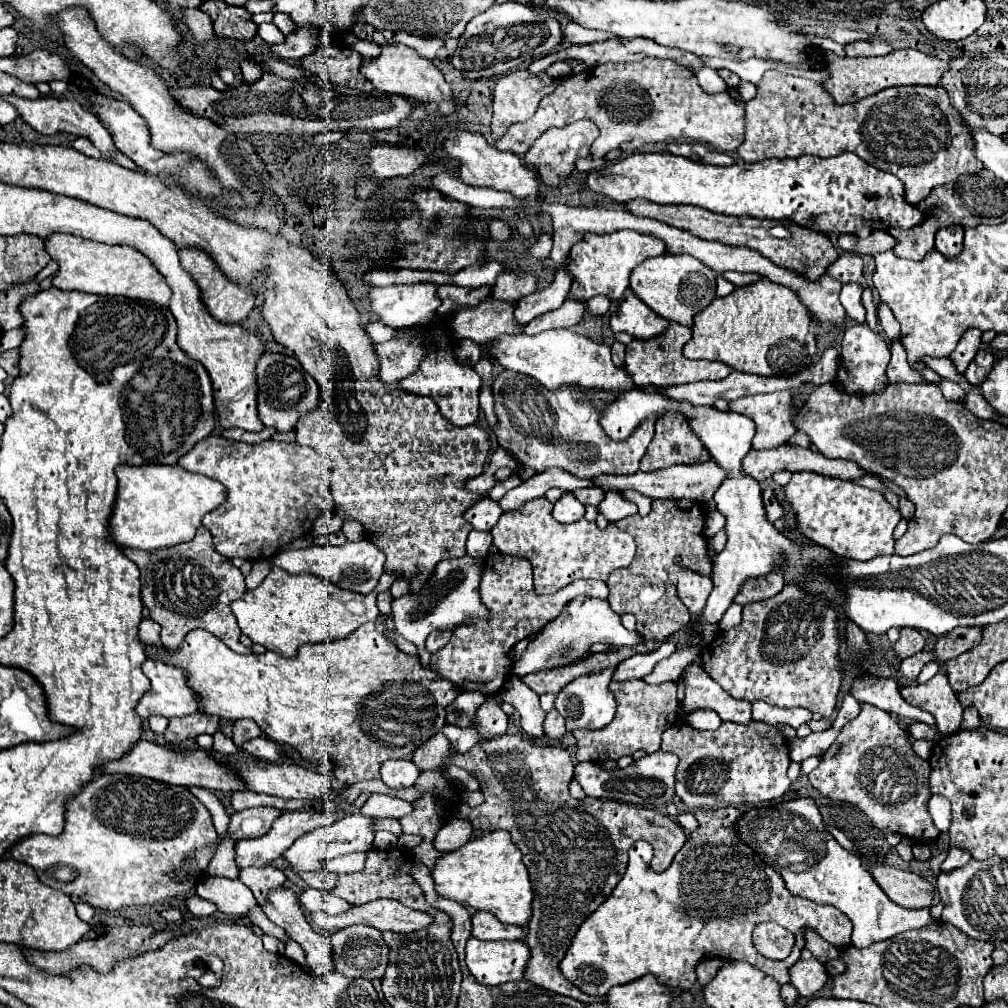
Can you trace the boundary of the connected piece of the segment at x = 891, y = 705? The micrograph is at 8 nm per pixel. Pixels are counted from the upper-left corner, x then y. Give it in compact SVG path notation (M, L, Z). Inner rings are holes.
M858 675L852 683L852 695L862 701L870 703L886 713L894 713L900 717L910 717L928 725L936 725L934 717L918 707L906 703L898 693L898 683L894 679L882 679L874 675Z

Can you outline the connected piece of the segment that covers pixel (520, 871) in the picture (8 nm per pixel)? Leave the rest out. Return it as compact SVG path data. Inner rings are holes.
M506 831L480 835L452 853L444 853L432 871L436 891L442 897L466 903L476 911L490 911L502 923L524 927L532 917L532 883L528 869L522 863L522 853L510 841Z

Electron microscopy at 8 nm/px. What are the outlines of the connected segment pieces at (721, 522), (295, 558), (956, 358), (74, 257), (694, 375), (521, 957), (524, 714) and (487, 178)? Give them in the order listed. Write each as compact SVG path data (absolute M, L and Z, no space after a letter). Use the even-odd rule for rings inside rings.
M712 511L706 515L706 527L704 527L704 535L706 537L714 537L720 529L724 529L726 525L726 517L718 511Z
M362 539L358 543L346 541L344 545L340 546L312 545L306 549L282 551L276 557L276 565L280 565L282 569L286 569L292 575L300 575L300 573L318 575L320 579L324 579L326 583L330 583L334 587L366 595L376 587L380 575L384 573L384 553L380 553L372 541Z
M974 327L966 329L964 335L960 337L960 341L958 341L958 347L950 353L948 359L956 365L956 371L958 371L960 377L964 377L966 367L968 367L970 361L974 359L976 351L978 351L978 347L980 347L980 343L982 343L980 337L982 337L982 331L980 331L980 329L974 329Z
M58 235L46 239L46 251L54 257L60 265L58 275L54 277L52 285L58 289L76 289L84 293L98 293L98 295L122 295L128 299L142 299L152 301L158 305L168 305L170 301L170 287L164 275L154 267L152 259L128 245L106 245L94 243L88 239L80 239L74 235Z
M670 323L660 335L652 339L632 339L632 343L626 345L626 363L624 369L628 371L630 379L638 385L658 385L658 387L670 387L680 383L692 383L692 381L706 381L706 379L724 379L732 373L732 369L726 363L712 363L712 361L690 361L682 357L682 347L686 341L690 341L692 331L690 327Z
M470 937L466 943L468 969L482 985L502 985L508 981L520 981L524 977L528 959L530 959L530 949L522 941L480 941Z
M516 677L510 679L502 689L502 699L516 707L516 711L522 717L522 729L528 735L532 735L532 737L544 735L542 723L544 723L546 713L542 711L540 703L538 703L538 695L526 683L522 683Z
M454 131L444 141L444 149L452 159L458 159L462 163L460 179L468 185L482 185L482 187L492 187L498 191L510 191L518 199L538 197L538 193L540 193L540 181L538 181L536 173L526 169L514 153L498 151L498 149L490 147L480 133Z

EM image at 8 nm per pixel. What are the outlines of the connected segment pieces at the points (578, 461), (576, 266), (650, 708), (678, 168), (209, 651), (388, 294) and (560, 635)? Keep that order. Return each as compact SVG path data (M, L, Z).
M504 371L492 385L494 413L498 417L494 437L510 451L518 465L544 471L548 467L562 467L568 473L594 479L600 475L630 475L638 471L652 435L658 413L646 417L628 439L612 441L600 425L602 407L608 403L608 393L580 391L578 385L562 385L556 391L548 391L534 377L522 373Z
M614 231L608 235L586 233L582 241L578 241L566 261L566 269L574 275L574 285L570 289L570 297L588 301L596 295L606 295L610 299L620 299L628 287L628 277L632 269L648 257L658 257L666 253L666 245L652 235L642 235L636 231Z
M640 679L630 681L612 681L610 689L618 701L616 717L610 725L598 731L578 729L572 733L578 745L578 761L600 761L600 759L620 759L624 755L632 755L638 749L646 753L654 753L660 749L662 733L676 725L678 715L678 699L676 699L676 683L660 683L648 685Z
M634 153L622 161L616 161L598 171L590 171L588 187L610 201L624 205L630 199L648 199L660 205L698 205L720 215L750 215L758 219L790 219L802 227L822 231L822 233L852 233L858 237L868 237L872 231L888 231L890 227L910 229L926 221L926 215L918 205L904 199L904 183L886 171L868 165L854 153L842 153L830 159L804 155L798 159L766 159L758 163L734 163L730 167L706 165L682 155L672 153Z
M376 623L358 627L348 639L304 645L294 659L286 659L272 651L262 655L238 655L204 629L190 631L178 653L150 649L150 657L170 665L180 665L186 671L190 685L202 697L204 713L230 721L252 719L266 737L294 747L308 761L312 761L312 755L334 755L334 773L338 783L378 779L378 769L384 761L410 759L410 753L414 753L418 745L442 729L446 705L456 699L454 683L442 679L430 667L422 667L418 655L402 653L376 629Z
M434 283L374 287L370 291L372 311L394 329L434 323L440 303Z
M578 595L570 603L566 603L564 611L554 621L550 621L534 639L530 639L526 651L518 661L518 677L536 671L574 665L590 655L590 647L594 643L608 643L620 647L620 645L638 645L638 641L640 641L638 635L630 635L630 631L624 629L620 615L610 609L608 599Z

